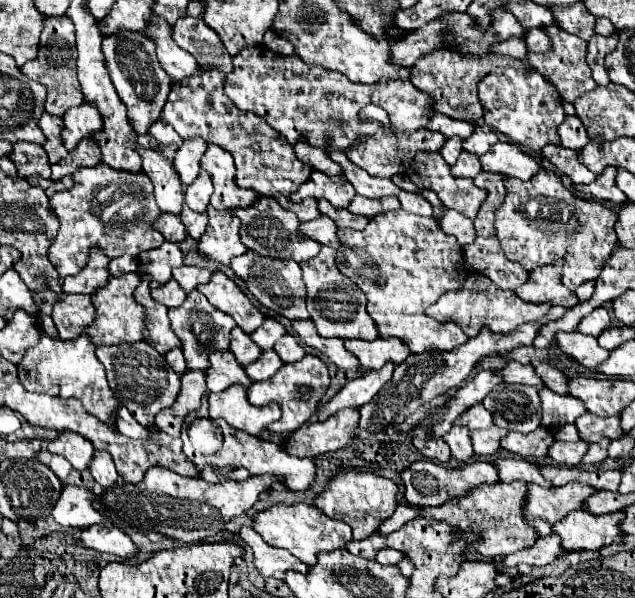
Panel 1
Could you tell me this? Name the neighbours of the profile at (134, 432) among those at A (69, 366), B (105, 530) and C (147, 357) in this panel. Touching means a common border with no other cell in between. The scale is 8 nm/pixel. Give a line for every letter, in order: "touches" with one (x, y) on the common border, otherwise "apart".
A: touches (115, 419)
B: apart
C: touches (134, 417)

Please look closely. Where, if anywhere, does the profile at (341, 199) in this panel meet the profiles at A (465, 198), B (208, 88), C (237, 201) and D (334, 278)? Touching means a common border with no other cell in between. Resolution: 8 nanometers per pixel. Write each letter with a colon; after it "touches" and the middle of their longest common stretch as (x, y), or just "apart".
A: apart
B: touches (302, 184)
C: apart
D: apart

